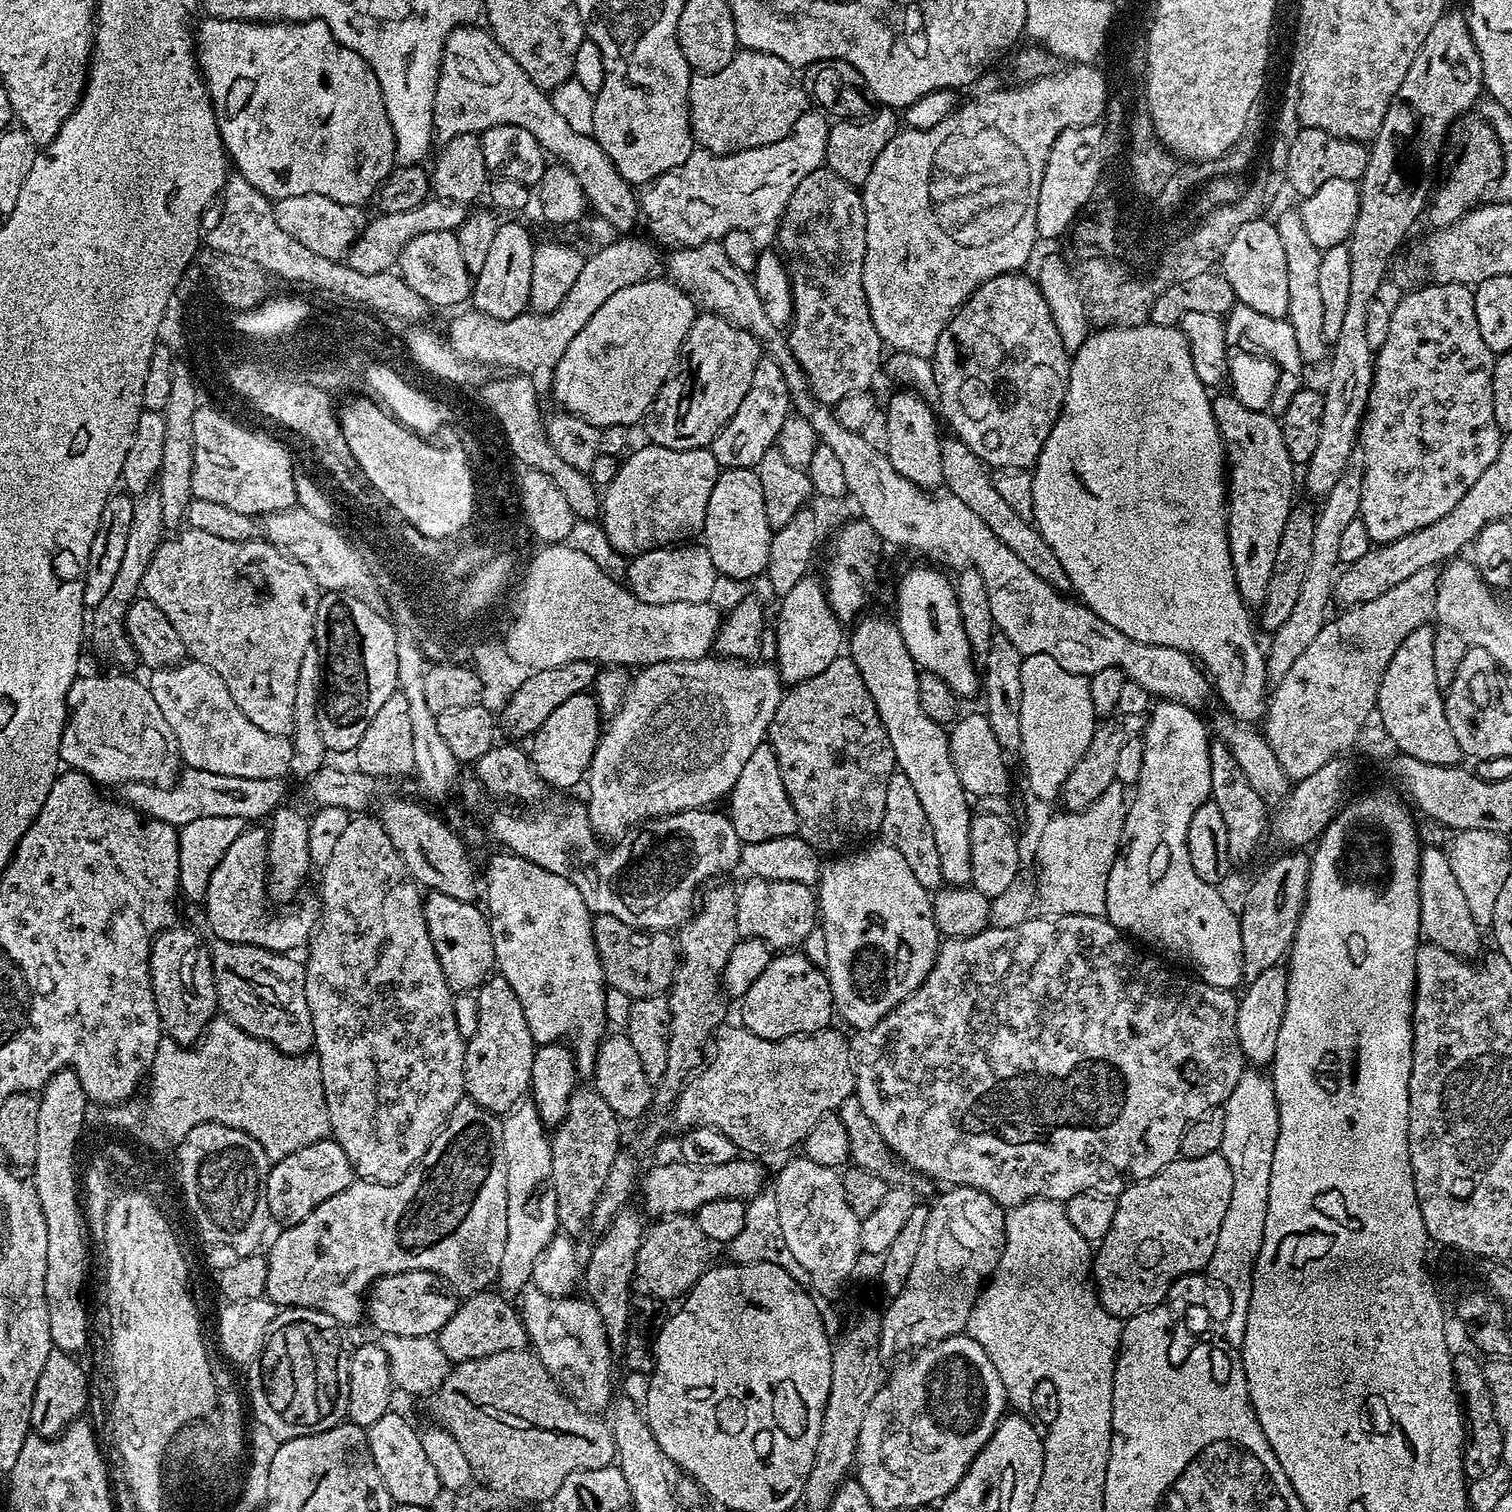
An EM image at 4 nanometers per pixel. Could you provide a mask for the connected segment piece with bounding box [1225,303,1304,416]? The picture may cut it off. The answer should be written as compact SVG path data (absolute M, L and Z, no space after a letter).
M1237 303L1226 316L1225 335L1230 338L1234 336L1238 339L1237 347L1241 351L1255 353L1273 361L1277 366L1279 376L1267 411L1279 416L1284 412L1286 406L1290 404L1290 399L1304 384L1304 380L1302 380L1304 363L1291 324L1287 319L1272 318L1256 312L1256 310L1252 310L1252 308L1246 307L1242 303Z

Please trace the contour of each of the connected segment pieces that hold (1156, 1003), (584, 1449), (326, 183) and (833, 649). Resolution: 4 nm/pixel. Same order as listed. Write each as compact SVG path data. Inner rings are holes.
M1098 916L1033 918L1022 922L1016 928L993 928L989 926L983 932L973 936L945 939L940 945L940 951L936 954L932 973L924 979L922 986L918 986L918 990L914 990L914 994L910 994L894 1010L890 1010L890 1014L883 1016L874 1027L859 1029L853 1035L856 1037L851 1037L848 1045L848 1057L852 1060L852 1073L856 1079L854 1095L858 1098L858 1102L862 1102L862 1110L866 1110L866 1115L869 1116L870 1122L874 1122L874 1126L878 1130L878 1134L888 1148L889 1153L899 1163L911 1169L911 1171L926 1176L933 1182L941 1180L944 1186L960 1185L984 1191L1005 1210L1017 1208L1018 1205L1024 1204L1028 1200L1067 1202L1070 1198L1074 1198L1074 1194L1082 1194L1083 1192L1097 1192L1103 1196L1115 1198L1128 1185L1135 1184L1137 1180L1150 1178L1154 1173L1160 1172L1165 1168L1171 1160L1177 1159L1180 1156L1180 1142L1186 1126L1190 1122L1202 1118L1202 1114L1206 1114L1206 1110L1221 1107L1224 1101L1230 1098L1234 1086L1238 1086L1240 1075L1246 1071L1246 1061L1236 1037L1236 1006L1238 1000L1229 989L1215 988L1188 974L1175 976L1174 973L1167 972L1162 965L1155 964L1150 957L1143 956L1139 950L1141 951L1131 939L1125 938L1120 929L1115 928L1107 918Z
M521 1350L519 1352L503 1352L502 1354L490 1354L481 1360L467 1360L461 1364L455 1365L445 1377L444 1383L435 1390L432 1400L432 1412L436 1415L435 1423L439 1427L445 1428L454 1438L454 1442L458 1442L458 1446L462 1446L462 1454L466 1454L466 1462L470 1462L470 1470L472 1471L473 1481L477 1485L483 1486L490 1490L509 1492L518 1496L531 1497L539 1499L543 1497L547 1502L551 1500L560 1487L562 1482L566 1482L566 1478L570 1478L570 1474L581 1472L582 1470L598 1470L599 1468L609 1467L616 1458L616 1443L612 1437L612 1430L608 1427L603 1419L600 1420L591 1411L583 1412L578 1405L572 1400L567 1400L560 1393L558 1385L552 1381L553 1373L544 1363L539 1360L531 1351Z
M240 20L229 23L203 23L194 32L194 51L196 63L201 76L206 81L208 97L212 99L212 109L216 115L216 124L220 128L220 136L224 140L224 150L228 153L235 171L250 186L258 189L263 196L275 202L282 198L294 198L298 194L322 194L334 202L345 206L364 204L375 197L380 183L388 177L394 167L396 143L390 139L388 115L382 102L382 90L378 86L378 78L370 70L370 66L354 50L342 46L334 34L320 20L297 20L295 22L253 22Z
M804 576L792 590L781 597L778 618L774 621L778 638L776 669L781 681L790 686L821 673L842 650L840 644L843 627L828 604L823 583L814 576Z

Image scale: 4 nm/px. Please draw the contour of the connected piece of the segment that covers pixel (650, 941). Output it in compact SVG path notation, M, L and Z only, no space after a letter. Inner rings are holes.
M596 914L592 917L592 933L608 988L622 990L622 994L633 1000L663 996L671 989L672 979L676 977L678 944L668 937L671 935L667 931L646 932L626 926L626 922L618 922L613 916Z

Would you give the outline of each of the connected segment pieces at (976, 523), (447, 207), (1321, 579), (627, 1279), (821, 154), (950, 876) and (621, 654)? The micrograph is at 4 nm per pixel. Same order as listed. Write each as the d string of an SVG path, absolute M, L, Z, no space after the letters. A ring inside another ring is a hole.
M812 407L816 408L807 409L806 412L810 426L816 431L817 441L830 446L830 450L834 450L836 457L842 461L842 470L846 473L848 496L856 499L856 504L860 507L859 515L863 520L874 528L885 545L897 544L900 548L912 547L920 552L929 552L934 559L949 564L950 567L956 568L955 570L963 570L969 566L975 568L980 573L986 588L986 598L990 604L993 625L998 629L999 635L1010 638L1010 642L1018 646L1018 650L1024 657L1049 656L1054 658L1054 662L1058 662L1058 666L1062 666L1072 675L1085 678L1093 676L1098 670L1120 668L1125 677L1138 682L1138 686L1142 686L1142 690L1146 690L1149 697L1181 704L1193 710L1201 710L1200 708L1207 706L1208 699L1213 699L1214 685L1211 679L1206 675L1203 667L1188 653L1174 650L1170 646L1154 646L1143 644L1134 638L1126 638L1122 630L1114 630L1110 622L1106 622L1099 614L1093 612L1087 604L1077 602L1075 599L1067 600L1067 595L1061 594L1044 582L1038 574L1029 570L1011 548L999 541L994 536L994 531L990 530L986 523L982 522L982 519L978 518L958 498L949 494L936 496L940 494L933 494L931 491L916 487L906 478L902 478L894 470L894 466L890 466L884 452L874 450L872 446L867 445L859 432L844 429L831 407Z
M429 198L416 208L402 210L402 214L380 214L377 220L369 222L352 241L346 253L349 268L362 274L378 274L389 271L399 261L400 252L409 241L427 232L455 232L462 226L466 215L465 205L457 200L438 200Z
M1349 463L1348 468L1330 486L1330 490L1322 498L1324 504L1315 513L1316 525L1314 526L1314 546L1310 546L1310 566L1306 566L1306 578L1302 581L1302 590L1298 593L1298 600L1294 602L1294 608L1290 610L1290 616L1282 626L1278 626L1276 632L1271 633L1272 640L1266 644L1266 672L1269 677L1279 678L1298 662L1298 654L1318 638L1318 630L1329 619L1328 599L1334 596L1334 577L1338 572L1340 559L1338 558L1338 541L1344 527L1357 519L1360 513L1360 494L1362 492L1362 468L1359 463Z
M625 1208L615 1216L614 1222L599 1237L600 1242L591 1252L589 1260L586 1260L582 1276L582 1288L588 1291L585 1292L587 1299L602 1316L608 1344L616 1354L624 1351L628 1333L628 1302L633 1291L631 1288L634 1288L637 1252L644 1233L644 1221L640 1218L641 1213L637 1212Z
M806 110L799 116L790 134L768 146L731 152L725 156L693 150L682 166L674 166L643 189L644 196L642 192L638 200L643 223L644 220L648 223L654 239L665 240L672 244L668 246L676 248L697 248L708 240L719 242L730 230L746 229L754 232L766 224L777 223L788 205L790 195L798 188L798 183L807 174L823 167L829 127L829 121L821 111Z
M880 616L863 620L851 629L852 661L856 663L858 674L862 676L870 698L874 698L874 706L896 755L897 769L906 774L906 778L910 778L910 783L914 785L918 799L922 802L922 811L925 812L930 822L930 831L934 834L944 884L954 888L971 885L970 822L974 808L968 805L970 797L958 778L958 770L954 770L948 732L945 725L922 714L918 702L918 669L906 650L906 642L902 642L900 629L891 619L883 620Z
M567 542L544 544L541 549L541 552L533 558L524 574L524 587L521 588L520 593L516 596L516 601L512 604L512 621L509 622L508 629L505 630L504 636L502 636L505 650L510 658L514 658L515 661L522 663L531 670L557 668L566 662L574 662L575 660L591 660L600 666L629 666L628 664L647 666L649 664L678 662L679 660L703 660L713 651L716 642L716 631L720 628L722 619L722 612L715 608L715 603L666 602L665 604L651 604L650 602L642 602L633 592L629 592L619 579L608 575L590 557L576 549L572 549Z

